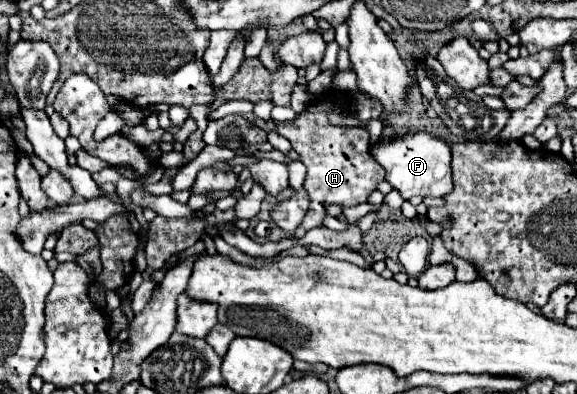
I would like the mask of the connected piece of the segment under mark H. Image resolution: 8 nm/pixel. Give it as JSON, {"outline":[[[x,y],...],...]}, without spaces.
{"outline":[[[329,91],[323,97],[315,99],[313,103],[309,103],[307,111],[297,115],[293,121],[283,121],[283,123],[273,123],[273,121],[263,121],[259,117],[245,115],[247,119],[251,119],[253,123],[257,123],[261,129],[271,131],[275,129],[279,135],[283,135],[285,139],[291,141],[293,149],[301,155],[301,161],[307,167],[307,177],[305,177],[305,191],[309,195],[309,211],[305,215],[305,223],[303,223],[303,231],[315,229],[323,225],[325,219],[325,211],[329,205],[339,203],[339,205],[359,205],[365,203],[371,195],[373,189],[377,189],[377,185],[385,179],[385,169],[373,161],[373,157],[369,155],[369,131],[363,127],[337,127],[331,125],[327,119],[327,109],[335,107],[339,113],[347,115],[347,101],[343,97],[343,93],[339,91]]]}

